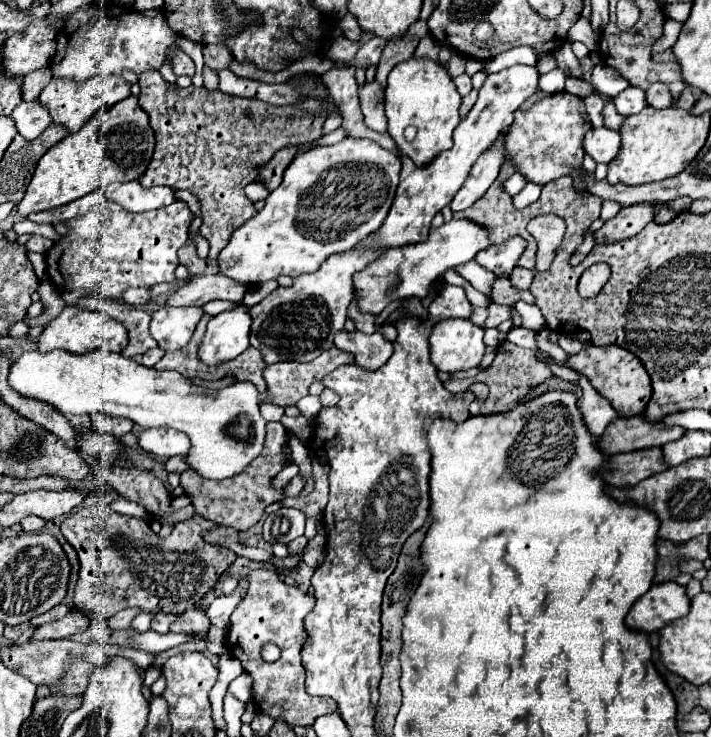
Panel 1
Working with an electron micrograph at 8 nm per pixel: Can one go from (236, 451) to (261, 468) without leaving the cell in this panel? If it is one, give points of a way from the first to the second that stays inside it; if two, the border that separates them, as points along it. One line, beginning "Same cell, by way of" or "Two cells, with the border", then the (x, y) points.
Two cells, with the border (208, 479), (221, 481), (232, 478), (247, 470), (248, 465), (251, 465), (252, 461), (262, 454), (267, 424)

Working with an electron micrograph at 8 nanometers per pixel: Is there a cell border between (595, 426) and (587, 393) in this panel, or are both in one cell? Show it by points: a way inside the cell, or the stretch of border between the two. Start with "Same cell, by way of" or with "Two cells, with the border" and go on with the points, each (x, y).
Same cell, by way of (592, 414)

